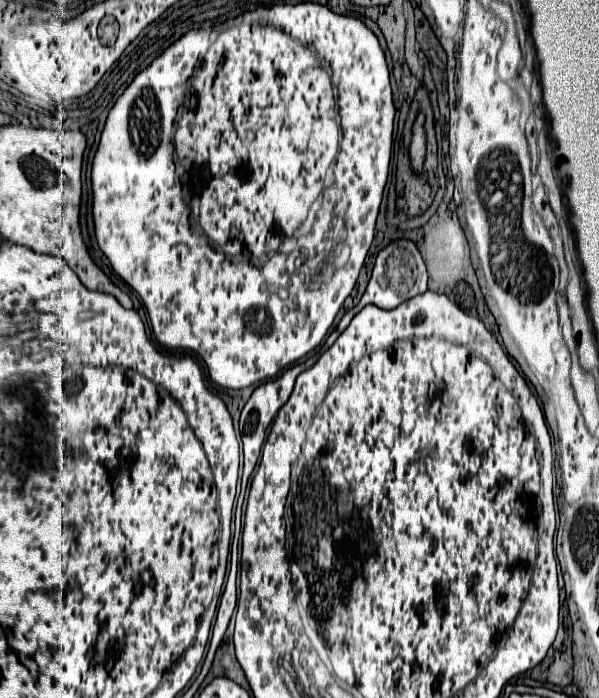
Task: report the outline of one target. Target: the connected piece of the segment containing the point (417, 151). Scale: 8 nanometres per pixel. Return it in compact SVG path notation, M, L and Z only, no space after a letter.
M419 116L413 124L413 140L411 140L411 160L417 174L421 174L421 164L425 158L425 132L423 132L423 118Z

